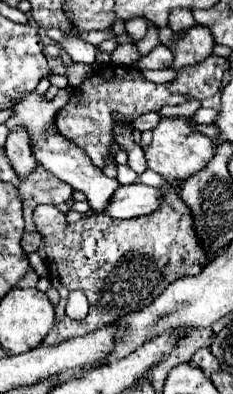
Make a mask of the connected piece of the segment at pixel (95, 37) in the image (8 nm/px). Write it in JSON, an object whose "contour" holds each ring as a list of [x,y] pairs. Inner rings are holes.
{"contour":[[[104,30],[104,34],[102,34],[102,32],[78,32],[78,36],[84,38],[84,40],[88,40],[90,44],[98,46],[100,42],[104,42],[104,40],[108,40],[110,36],[114,36],[114,32],[112,32],[112,30]]]}

